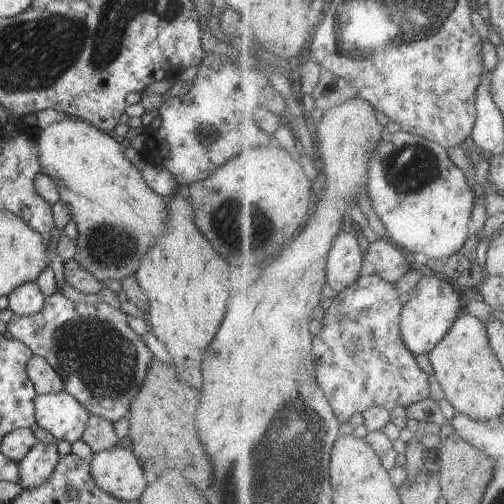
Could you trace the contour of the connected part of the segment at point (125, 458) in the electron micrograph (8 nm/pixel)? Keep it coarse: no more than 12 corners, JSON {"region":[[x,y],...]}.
{"region":[[130,448],[87,460],[96,486],[125,503],[147,487],[146,468]]}

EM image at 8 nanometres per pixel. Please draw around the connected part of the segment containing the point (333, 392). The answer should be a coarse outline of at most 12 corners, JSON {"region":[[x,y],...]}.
{"region":[[378,274],[337,294],[315,335],[338,418],[432,396]]}

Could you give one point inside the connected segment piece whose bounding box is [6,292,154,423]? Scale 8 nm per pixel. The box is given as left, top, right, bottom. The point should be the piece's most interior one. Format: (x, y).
(102, 362)

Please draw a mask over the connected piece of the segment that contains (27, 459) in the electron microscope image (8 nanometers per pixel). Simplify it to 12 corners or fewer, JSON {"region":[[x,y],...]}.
{"region":[[38,441],[18,463],[23,490],[54,472],[57,446]]}

